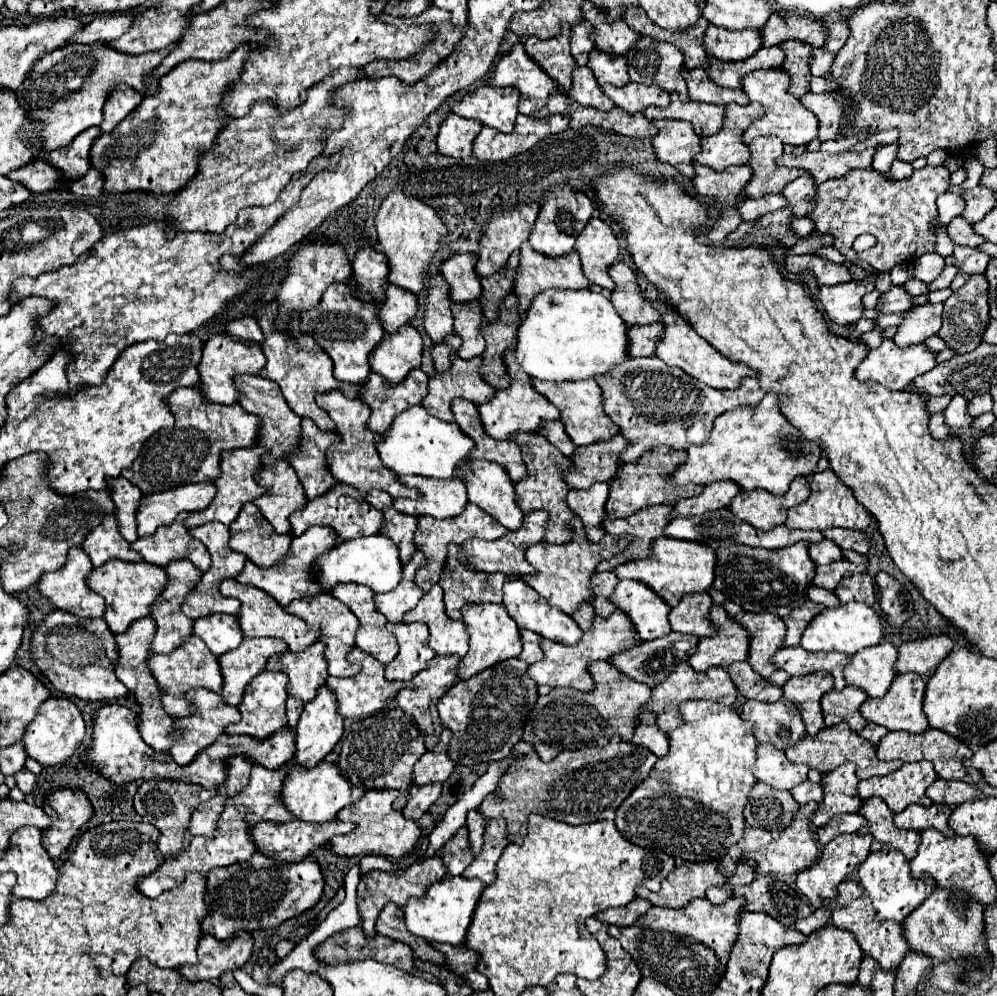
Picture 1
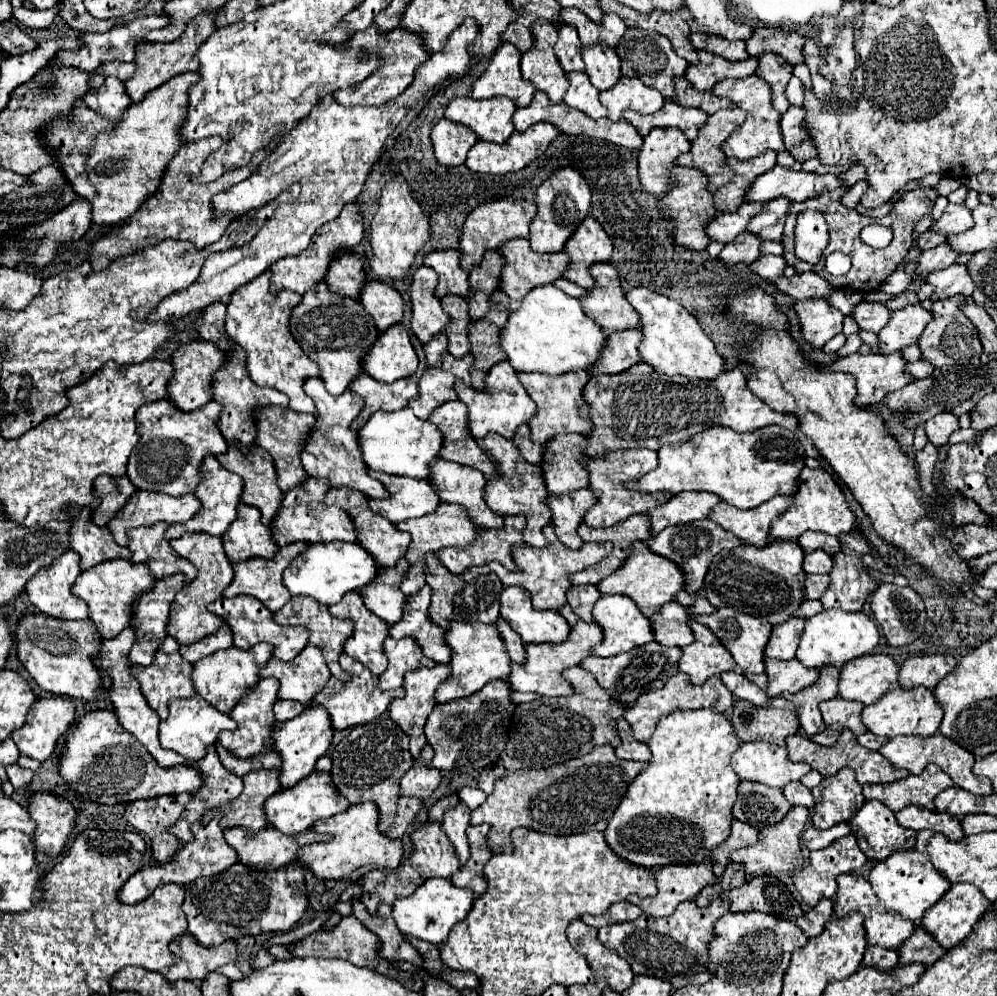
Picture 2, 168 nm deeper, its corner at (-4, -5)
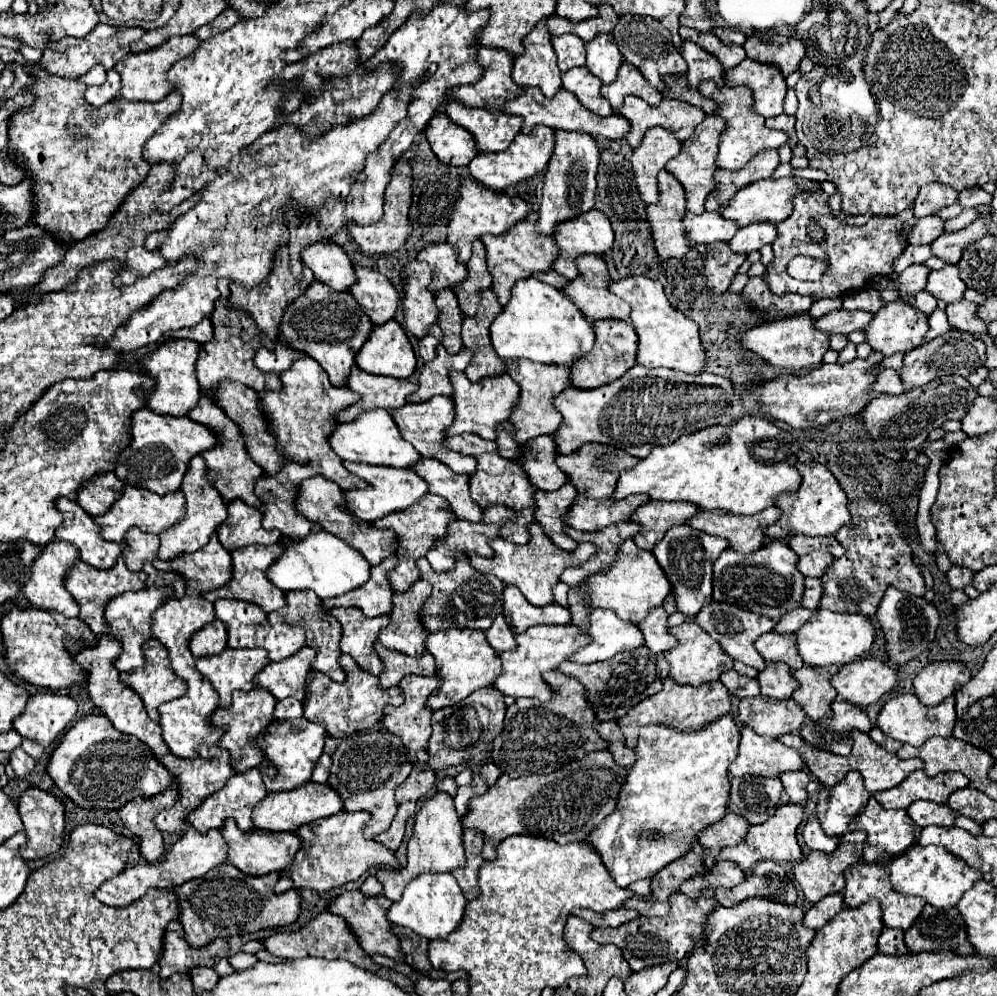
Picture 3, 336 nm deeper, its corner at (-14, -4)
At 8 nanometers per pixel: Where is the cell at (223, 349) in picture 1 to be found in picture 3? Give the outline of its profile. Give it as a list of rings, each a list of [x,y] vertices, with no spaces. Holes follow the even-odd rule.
[[[173,339],[161,345],[145,359],[145,369],[157,379],[157,385],[147,397],[147,407],[161,415],[187,415],[197,405],[197,377],[195,377],[195,361],[201,353],[203,345],[193,339]]]

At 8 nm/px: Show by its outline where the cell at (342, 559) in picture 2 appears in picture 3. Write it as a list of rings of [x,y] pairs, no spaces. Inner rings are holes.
[[[323,531],[311,533],[299,543],[291,541],[289,537],[283,537],[283,543],[287,545],[287,551],[267,571],[267,577],[273,581],[273,585],[277,585],[283,591],[311,589],[325,601],[325,599],[339,597],[347,591],[353,591],[369,581],[371,565],[365,561],[365,557],[357,549],[353,549],[351,545],[347,545],[345,541],[341,541],[331,533],[323,533]]]

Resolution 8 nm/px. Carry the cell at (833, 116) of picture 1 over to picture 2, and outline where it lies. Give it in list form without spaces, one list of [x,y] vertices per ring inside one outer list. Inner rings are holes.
[[[789,108],[779,118],[779,128],[783,132],[785,146],[795,160],[815,158],[815,150],[817,150],[807,130],[803,128],[803,116],[805,116],[803,108]]]

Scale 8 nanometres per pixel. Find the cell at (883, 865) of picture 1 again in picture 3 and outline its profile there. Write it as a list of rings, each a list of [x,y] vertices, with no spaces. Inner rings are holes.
[[[913,845],[903,855],[899,855],[891,865],[891,885],[901,895],[913,895],[923,897],[929,905],[935,905],[937,909],[949,909],[955,907],[955,903],[961,899],[961,895],[971,889],[975,881],[981,879],[981,873],[971,869],[967,863],[963,863],[959,857],[947,853],[943,847],[921,847]]]

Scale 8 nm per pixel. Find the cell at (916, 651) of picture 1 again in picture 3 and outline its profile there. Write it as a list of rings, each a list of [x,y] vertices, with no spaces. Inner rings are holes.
[[[935,661],[913,679],[913,693],[923,705],[939,705],[971,679],[971,671],[959,661]]]

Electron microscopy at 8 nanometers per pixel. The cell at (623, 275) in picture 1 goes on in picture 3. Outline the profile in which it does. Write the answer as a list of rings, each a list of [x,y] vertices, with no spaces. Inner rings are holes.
[[[581,255],[577,259],[581,277],[569,281],[563,289],[575,305],[591,319],[591,321],[605,321],[605,319],[619,319],[631,321],[631,307],[615,297],[609,291],[611,275],[607,275],[607,265],[599,255]]]

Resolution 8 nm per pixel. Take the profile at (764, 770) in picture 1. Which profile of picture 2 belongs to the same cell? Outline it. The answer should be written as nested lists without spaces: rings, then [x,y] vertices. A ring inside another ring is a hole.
[[[741,742],[731,754],[731,766],[741,780],[753,780],[775,788],[799,780],[811,770],[805,762],[791,762],[787,748],[769,742]]]

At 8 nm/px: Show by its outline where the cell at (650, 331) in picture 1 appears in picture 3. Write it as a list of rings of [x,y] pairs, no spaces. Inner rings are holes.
[[[597,321],[593,323],[595,329],[595,345],[593,349],[575,361],[571,367],[571,383],[579,389],[595,389],[605,383],[611,383],[623,377],[635,363],[637,363],[637,333],[631,323],[625,321]]]

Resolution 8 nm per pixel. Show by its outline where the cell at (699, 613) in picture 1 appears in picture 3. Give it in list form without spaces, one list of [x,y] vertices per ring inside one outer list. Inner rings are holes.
[[[655,607],[655,609],[651,609],[649,617],[639,623],[639,629],[643,631],[643,637],[645,637],[645,645],[653,653],[661,653],[661,651],[673,649],[677,645],[675,637],[671,637],[671,633],[669,633],[667,619],[669,619],[669,613],[663,607]]]

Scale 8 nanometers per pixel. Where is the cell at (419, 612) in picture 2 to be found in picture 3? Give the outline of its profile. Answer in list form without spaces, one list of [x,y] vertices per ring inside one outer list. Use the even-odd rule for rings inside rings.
[[[417,581],[409,591],[395,593],[391,623],[379,633],[379,641],[389,649],[397,649],[405,655],[417,657],[425,653],[425,641],[429,631],[423,629],[421,619],[417,617],[423,609],[423,603],[431,595],[431,583]]]

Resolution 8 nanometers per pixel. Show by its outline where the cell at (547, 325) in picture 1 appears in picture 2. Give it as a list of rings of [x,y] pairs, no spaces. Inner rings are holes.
[[[543,284],[525,294],[521,308],[509,314],[507,324],[499,332],[499,348],[507,354],[507,362],[515,372],[557,376],[569,370],[589,368],[601,356],[605,338],[607,332],[585,316],[577,298],[567,296],[553,284]]]

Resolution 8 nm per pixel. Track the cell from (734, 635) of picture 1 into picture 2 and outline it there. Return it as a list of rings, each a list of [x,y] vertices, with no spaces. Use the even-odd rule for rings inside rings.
[[[695,620],[687,624],[695,634],[695,642],[683,648],[677,664],[679,670],[689,676],[689,682],[703,684],[711,676],[737,668],[733,656],[721,646],[721,642],[717,642],[717,638],[713,638],[713,632],[707,626],[701,626]]]

